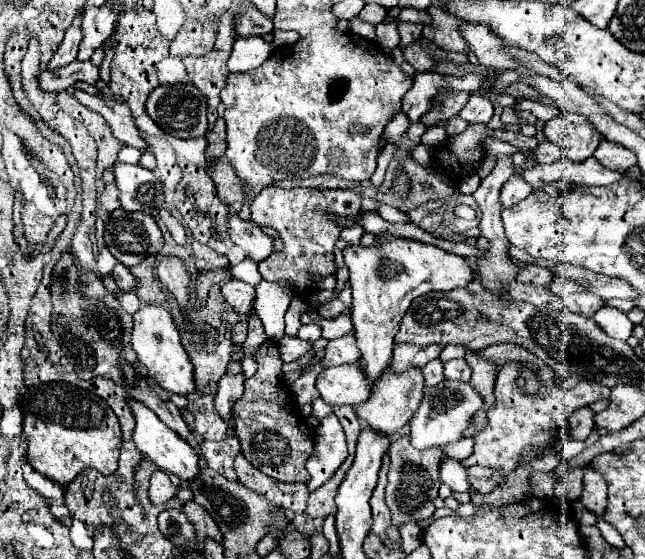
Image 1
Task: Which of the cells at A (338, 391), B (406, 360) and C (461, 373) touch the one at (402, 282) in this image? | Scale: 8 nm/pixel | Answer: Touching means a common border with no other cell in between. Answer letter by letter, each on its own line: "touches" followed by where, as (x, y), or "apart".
A: touches (364, 373)
B: touches (392, 354)
C: apart

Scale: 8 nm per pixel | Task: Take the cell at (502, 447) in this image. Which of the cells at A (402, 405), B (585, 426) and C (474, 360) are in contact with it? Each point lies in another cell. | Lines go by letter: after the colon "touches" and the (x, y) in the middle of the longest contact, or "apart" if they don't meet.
A: apart
B: touches (571, 416)
C: touches (493, 391)

